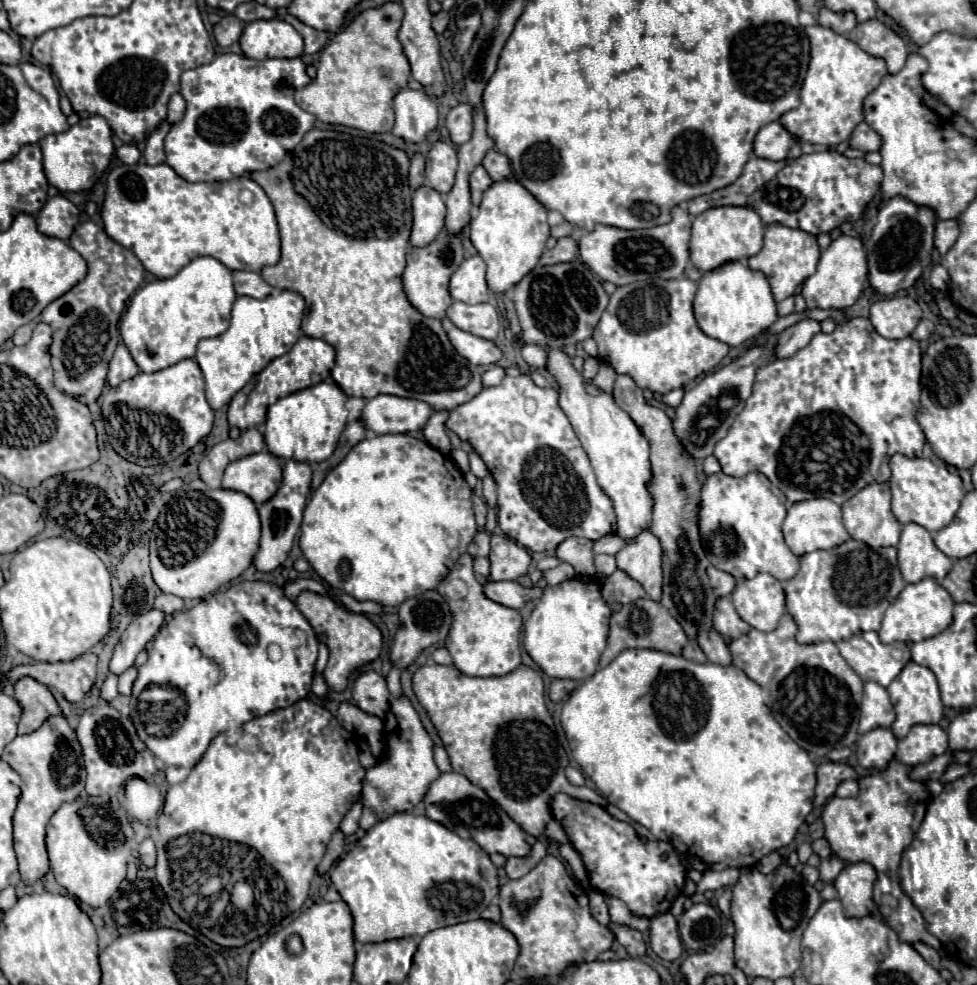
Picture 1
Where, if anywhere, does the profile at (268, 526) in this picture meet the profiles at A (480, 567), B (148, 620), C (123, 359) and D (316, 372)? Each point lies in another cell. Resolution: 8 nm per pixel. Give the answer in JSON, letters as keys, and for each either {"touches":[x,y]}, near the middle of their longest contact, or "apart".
{"A":"apart","B":"apart","C":"apart","D":"apart"}

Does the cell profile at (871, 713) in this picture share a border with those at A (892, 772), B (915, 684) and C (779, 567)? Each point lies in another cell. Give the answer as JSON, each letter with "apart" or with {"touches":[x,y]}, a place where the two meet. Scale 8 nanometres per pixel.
{"A":"apart","B":{"touches":[893,706]},"C":"apart"}

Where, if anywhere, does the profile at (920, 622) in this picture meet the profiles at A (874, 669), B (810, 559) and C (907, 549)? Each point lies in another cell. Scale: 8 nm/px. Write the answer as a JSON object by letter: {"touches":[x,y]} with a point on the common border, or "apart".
{"A":{"touches":[889,643]},"B":{"touches":[888,605]},"C":{"touches":[923,578]}}

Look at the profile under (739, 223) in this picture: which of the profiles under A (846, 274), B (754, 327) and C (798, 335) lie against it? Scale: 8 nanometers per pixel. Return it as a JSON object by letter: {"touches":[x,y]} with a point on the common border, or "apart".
{"A":"apart","B":{"touches":[721,265]},"C":"apart"}

